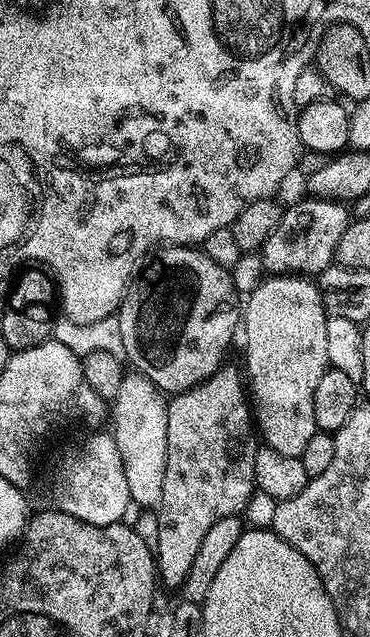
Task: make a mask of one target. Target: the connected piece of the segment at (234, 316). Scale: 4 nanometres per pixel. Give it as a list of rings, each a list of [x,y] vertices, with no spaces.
[[[167,245],[156,250],[154,255],[155,260],[151,264],[148,262],[132,278],[127,294],[119,304],[117,318],[121,325],[123,355],[138,374],[145,376],[160,391],[188,391],[198,383],[204,383],[224,362],[223,354],[241,323],[241,295],[234,287],[230,270],[217,265],[217,261],[209,261],[201,249],[191,245]]]

